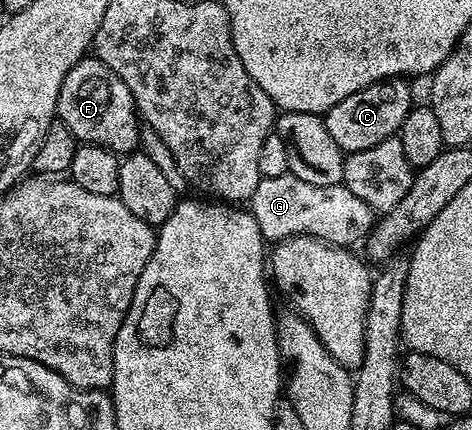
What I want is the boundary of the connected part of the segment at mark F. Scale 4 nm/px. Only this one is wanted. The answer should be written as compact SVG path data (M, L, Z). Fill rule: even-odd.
M96 58L79 61L63 78L56 119L64 122L79 142L98 144L118 154L138 151L141 142L143 128L139 123L137 107L133 105L131 90L127 90L121 79Z

